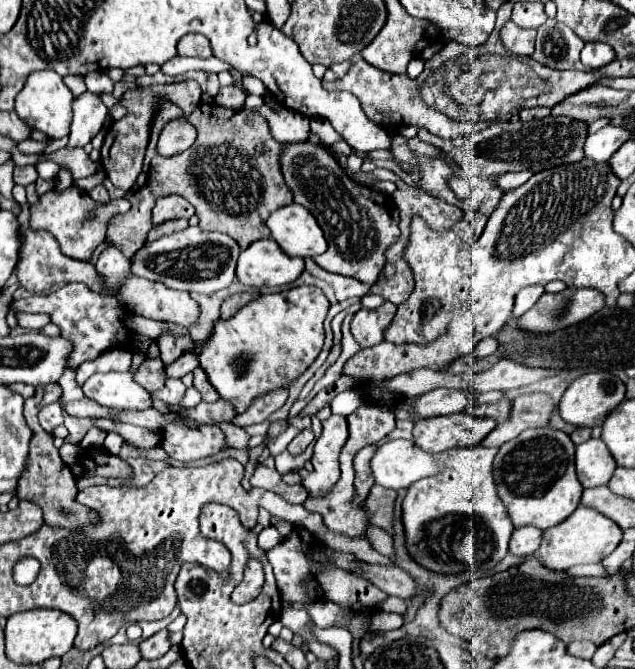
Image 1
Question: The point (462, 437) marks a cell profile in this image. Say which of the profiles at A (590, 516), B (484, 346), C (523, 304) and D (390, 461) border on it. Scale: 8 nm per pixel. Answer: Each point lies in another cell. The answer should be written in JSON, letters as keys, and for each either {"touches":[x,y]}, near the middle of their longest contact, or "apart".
{"A":"apart","B":"apart","C":"apart","D":{"touches":[423,449]}}

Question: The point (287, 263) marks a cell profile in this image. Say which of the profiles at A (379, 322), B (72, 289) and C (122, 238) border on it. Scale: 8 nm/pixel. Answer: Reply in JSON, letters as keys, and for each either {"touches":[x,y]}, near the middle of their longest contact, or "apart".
{"A":"apart","B":"apart","C":{"touches":[255,240]}}

